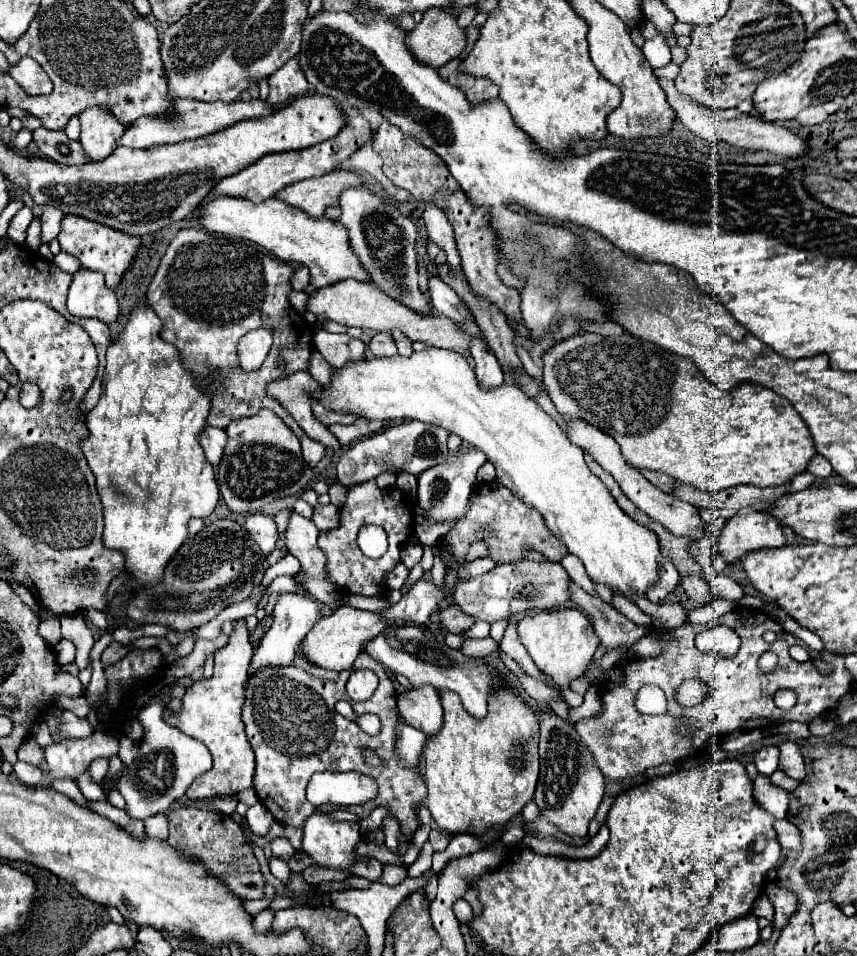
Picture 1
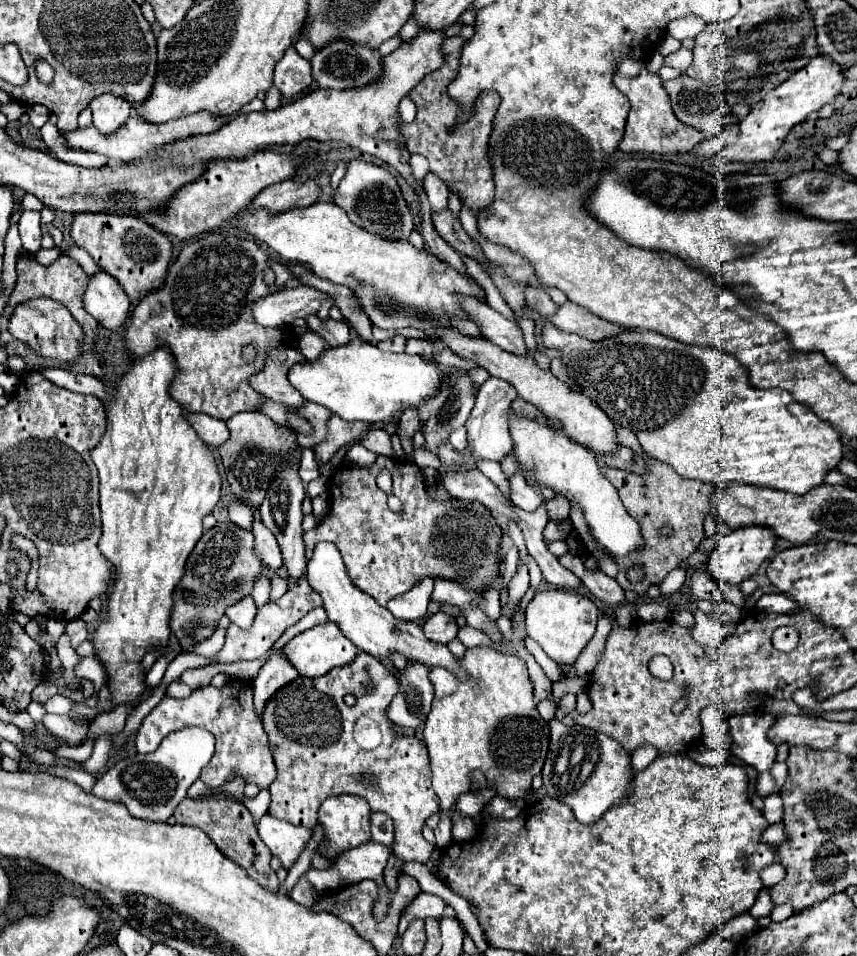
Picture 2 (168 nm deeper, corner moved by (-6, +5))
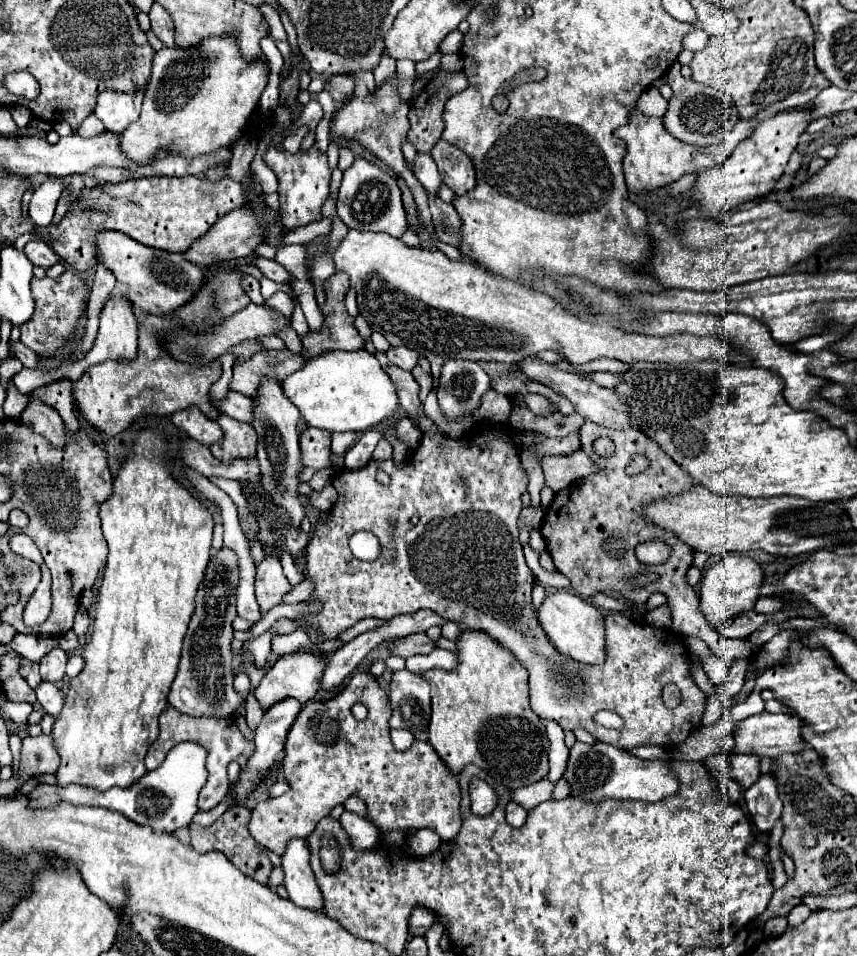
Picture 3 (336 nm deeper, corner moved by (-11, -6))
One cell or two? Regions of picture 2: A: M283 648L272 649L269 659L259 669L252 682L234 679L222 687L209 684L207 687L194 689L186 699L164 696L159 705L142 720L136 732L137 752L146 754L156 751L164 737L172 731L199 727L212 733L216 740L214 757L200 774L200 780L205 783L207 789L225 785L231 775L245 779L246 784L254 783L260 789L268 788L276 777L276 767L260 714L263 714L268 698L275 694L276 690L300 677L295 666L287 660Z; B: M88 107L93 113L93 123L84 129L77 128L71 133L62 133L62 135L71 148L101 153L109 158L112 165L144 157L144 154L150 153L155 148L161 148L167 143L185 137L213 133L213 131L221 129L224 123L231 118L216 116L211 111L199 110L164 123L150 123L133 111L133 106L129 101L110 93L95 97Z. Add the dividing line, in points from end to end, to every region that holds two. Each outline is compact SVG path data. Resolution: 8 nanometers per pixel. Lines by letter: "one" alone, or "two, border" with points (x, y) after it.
A: two, border (252, 682), (253, 706), (259, 716)
B: two, border (133, 111), (125, 123), (111, 135), (102, 134), (92, 123)

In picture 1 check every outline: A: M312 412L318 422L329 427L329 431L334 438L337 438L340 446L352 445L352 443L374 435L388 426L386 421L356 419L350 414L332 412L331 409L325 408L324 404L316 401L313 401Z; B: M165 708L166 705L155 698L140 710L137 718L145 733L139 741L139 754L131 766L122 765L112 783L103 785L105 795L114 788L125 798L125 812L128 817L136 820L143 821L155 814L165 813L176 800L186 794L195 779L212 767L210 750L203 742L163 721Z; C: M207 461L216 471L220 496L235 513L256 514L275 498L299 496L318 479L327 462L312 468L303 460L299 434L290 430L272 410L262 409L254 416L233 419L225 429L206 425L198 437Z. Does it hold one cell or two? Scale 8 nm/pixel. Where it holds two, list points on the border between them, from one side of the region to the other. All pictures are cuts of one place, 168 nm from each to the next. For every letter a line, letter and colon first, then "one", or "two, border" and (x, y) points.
A: two, border (355, 418), (348, 424), (335, 422), (328, 426)
B: one
C: two, border (224, 429), (226, 444), (222, 450), (220, 461), (215, 468)

